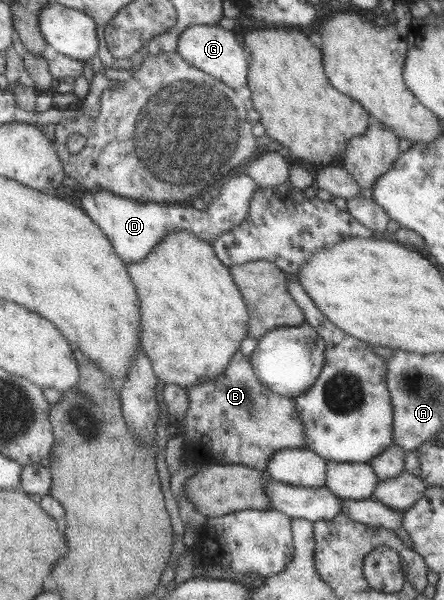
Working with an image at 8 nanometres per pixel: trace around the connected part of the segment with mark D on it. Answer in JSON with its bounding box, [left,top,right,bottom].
[81,173,257,263]

